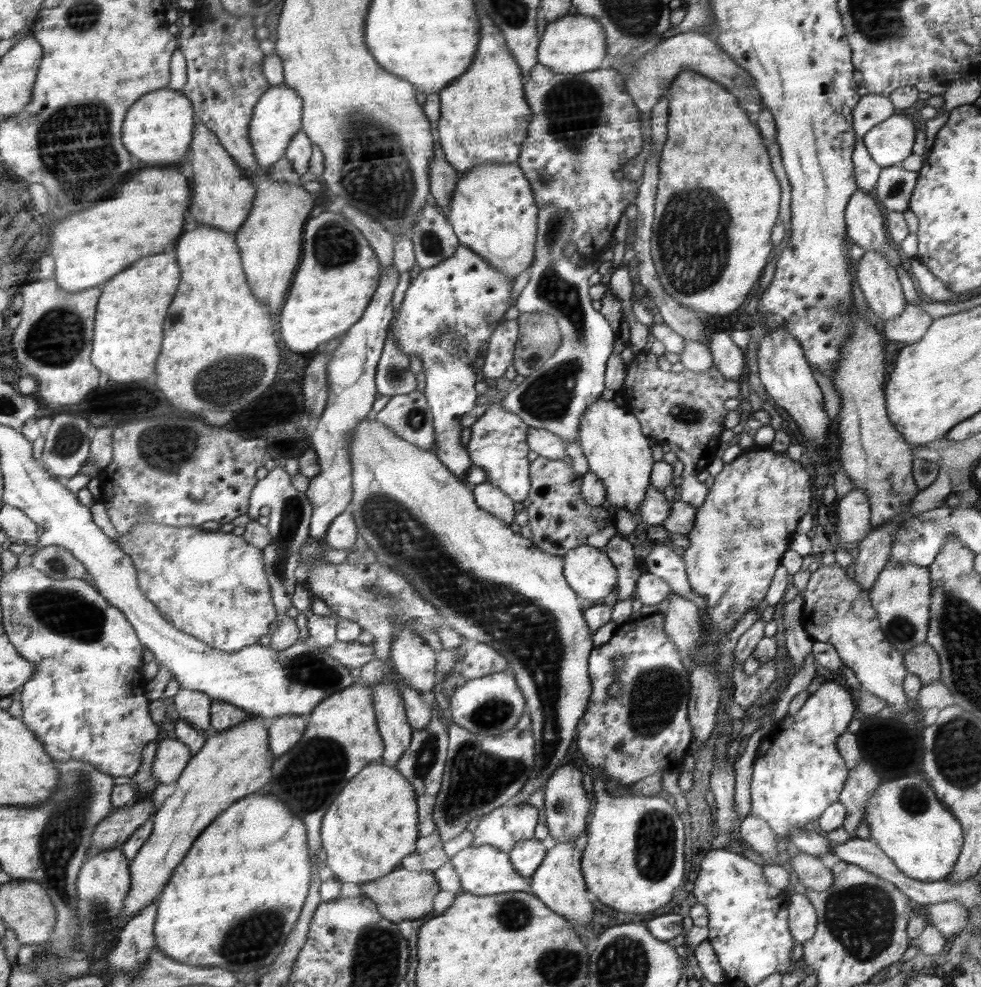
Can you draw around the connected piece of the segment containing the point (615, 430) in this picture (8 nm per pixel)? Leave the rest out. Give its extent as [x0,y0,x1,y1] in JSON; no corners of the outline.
[578,400,652,521]

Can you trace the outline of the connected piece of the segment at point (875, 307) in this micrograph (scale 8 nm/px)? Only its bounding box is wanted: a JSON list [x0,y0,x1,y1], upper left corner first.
[857,250,906,322]

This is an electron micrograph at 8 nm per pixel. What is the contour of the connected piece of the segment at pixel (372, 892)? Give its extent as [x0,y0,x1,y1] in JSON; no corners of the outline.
[358,866,438,923]

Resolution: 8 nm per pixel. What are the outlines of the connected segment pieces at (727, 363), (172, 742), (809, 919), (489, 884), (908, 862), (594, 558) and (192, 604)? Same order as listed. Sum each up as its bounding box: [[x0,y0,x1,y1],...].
[[707,329,746,381],[154,739,193,784],[788,893,817,945],[451,844,531,896],[865,776,965,882],[563,545,617,600],[121,505,276,652]]

